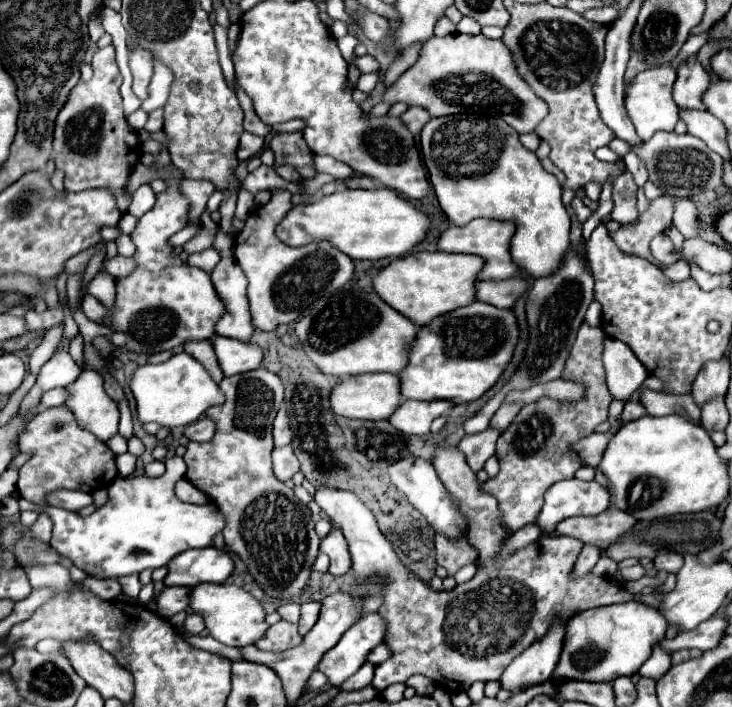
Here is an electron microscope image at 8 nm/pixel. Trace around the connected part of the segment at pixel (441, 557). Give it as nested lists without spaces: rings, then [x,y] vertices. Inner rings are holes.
[[[436,534],[436,562],[448,570],[450,576],[454,576],[462,566],[476,562],[478,550],[468,544],[468,540],[460,538],[448,538],[442,534]]]

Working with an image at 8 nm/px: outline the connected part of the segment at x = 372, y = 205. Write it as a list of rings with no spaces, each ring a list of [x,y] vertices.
[[[388,188],[380,190],[342,190],[328,196],[322,196],[316,202],[294,206],[284,220],[276,226],[276,236],[288,246],[306,246],[312,242],[330,242],[334,248],[350,256],[352,260],[380,260],[380,258],[398,258],[408,254],[418,242],[424,240],[428,230],[428,216],[420,212],[416,206],[400,198],[396,192]]]

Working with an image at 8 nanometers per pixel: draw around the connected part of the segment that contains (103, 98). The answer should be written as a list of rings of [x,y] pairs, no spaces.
[[[106,46],[92,58],[94,76],[72,88],[66,104],[56,116],[52,160],[64,172],[64,190],[82,192],[90,188],[110,188],[118,198],[120,212],[128,210],[128,176],[140,158],[140,140],[122,114],[122,76],[114,60],[114,48]]]

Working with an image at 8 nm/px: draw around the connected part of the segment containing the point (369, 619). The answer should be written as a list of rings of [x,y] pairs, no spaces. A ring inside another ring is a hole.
[[[378,612],[364,614],[348,632],[344,632],[340,642],[322,656],[318,670],[328,676],[332,686],[340,686],[366,662],[368,654],[384,642],[386,628],[386,620]]]

